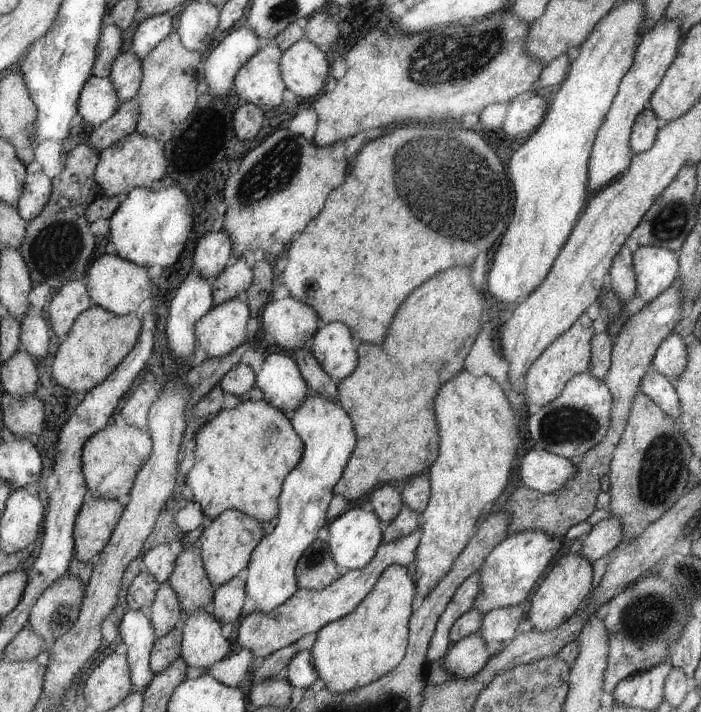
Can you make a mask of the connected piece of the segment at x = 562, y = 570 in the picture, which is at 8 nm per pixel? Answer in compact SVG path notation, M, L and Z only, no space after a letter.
M578 552L560 556L558 560L556 559L556 563L552 564L550 572L544 576L540 587L536 588L536 593L532 596L530 602L532 606L528 612L532 629L550 632L554 628L559 628L560 624L564 624L564 620L576 614L582 600L589 598L590 592L592 592L592 564Z

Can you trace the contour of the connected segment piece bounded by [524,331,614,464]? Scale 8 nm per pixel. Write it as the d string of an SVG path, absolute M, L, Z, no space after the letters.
M605 331L596 333L591 341L591 369L587 373L581 373L573 378L567 385L566 390L559 399L552 400L552 403L542 406L536 414L525 417L525 424L530 432L530 437L534 440L533 449L544 450L554 453L560 457L566 457L575 464L582 460L586 452L591 451L604 440L607 436L608 428L611 428L611 419L614 415L614 398L611 396L611 390L604 384L604 378L608 374L611 366L611 351L613 348L613 338Z

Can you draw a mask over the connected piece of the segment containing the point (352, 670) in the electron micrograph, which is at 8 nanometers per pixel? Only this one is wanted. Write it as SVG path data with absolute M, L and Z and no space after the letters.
M392 564L363 601L344 619L336 620L318 632L310 651L298 652L288 664L286 680L292 687L308 689L318 678L332 694L346 694L388 675L406 658L408 620L411 620L416 581L406 566Z

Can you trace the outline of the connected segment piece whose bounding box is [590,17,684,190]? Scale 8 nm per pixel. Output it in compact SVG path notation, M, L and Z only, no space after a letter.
M663 18L661 24L656 24L643 34L642 42L635 52L634 63L631 71L627 73L619 85L619 95L615 97L611 111L606 115L604 125L599 129L598 138L595 140L594 150L591 152L590 161L590 187L600 190L617 180L624 172L628 171L628 164L632 158L630 150L630 132L634 131L635 121L648 109L651 109L651 97L656 88L663 83L668 68L679 55L680 44L683 44L683 21L672 18Z

